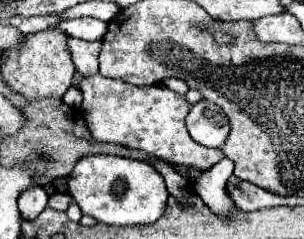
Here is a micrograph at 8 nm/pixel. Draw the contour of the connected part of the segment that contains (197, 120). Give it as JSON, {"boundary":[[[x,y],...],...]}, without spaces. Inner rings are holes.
{"boundary":[[[199,100],[187,114],[187,130],[191,138],[207,148],[221,148],[229,136],[229,120],[217,104]]]}

